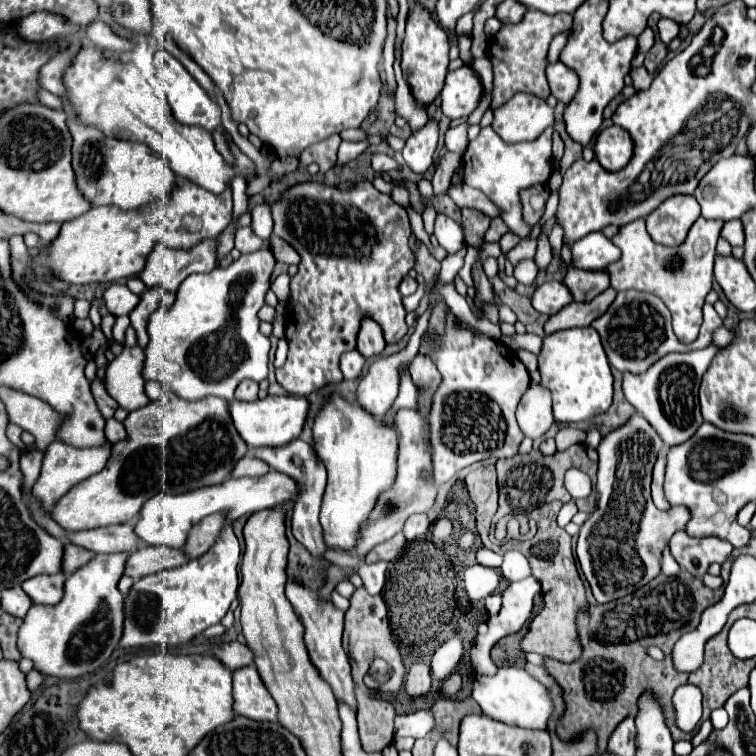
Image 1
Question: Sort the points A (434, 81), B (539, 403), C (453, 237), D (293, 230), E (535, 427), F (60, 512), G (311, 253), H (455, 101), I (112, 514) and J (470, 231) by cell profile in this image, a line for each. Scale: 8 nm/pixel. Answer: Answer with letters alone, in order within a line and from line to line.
A
B E
C
D G
F I
H
J

